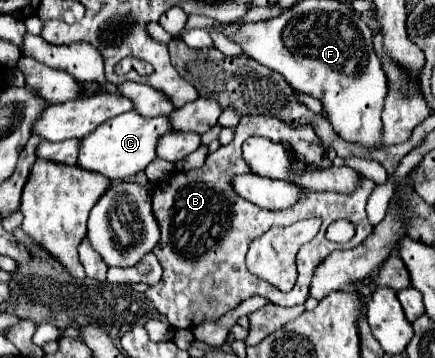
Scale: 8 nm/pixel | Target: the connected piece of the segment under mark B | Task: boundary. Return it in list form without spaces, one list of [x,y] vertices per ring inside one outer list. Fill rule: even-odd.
[[[244,116],[236,128],[236,136],[228,146],[220,146],[216,152],[208,154],[202,168],[176,172],[162,184],[156,184],[152,190],[152,212],[160,226],[160,240],[154,246],[154,254],[164,268],[162,280],[150,286],[144,296],[152,302],[152,306],[168,318],[172,328],[196,328],[204,320],[218,320],[228,310],[240,306],[250,296],[262,296],[278,306],[296,306],[304,304],[310,296],[310,282],[316,266],[338,248],[354,248],[368,238],[372,232],[370,222],[366,218],[366,200],[374,190],[374,182],[364,178],[360,182],[360,190],[352,194],[336,194],[336,192],[312,192],[308,188],[302,190],[296,206],[286,208],[282,212],[268,212],[260,206],[250,204],[248,200],[234,194],[230,180],[238,174],[250,172],[248,164],[242,158],[242,142],[250,136],[266,136],[273,142],[279,142],[286,151],[294,172],[305,172],[326,169],[332,166],[335,151],[332,147],[322,146],[320,138],[314,134],[312,126],[292,128],[278,118],[268,116]],[[318,216],[322,218],[322,228],[310,244],[304,244],[296,255],[298,277],[294,290],[280,292],[276,286],[266,280],[254,276],[246,268],[246,252],[254,238],[262,236],[272,226],[294,224],[298,220]],[[338,218],[346,218],[356,226],[356,236],[346,244],[334,244],[326,240],[326,228]]]

